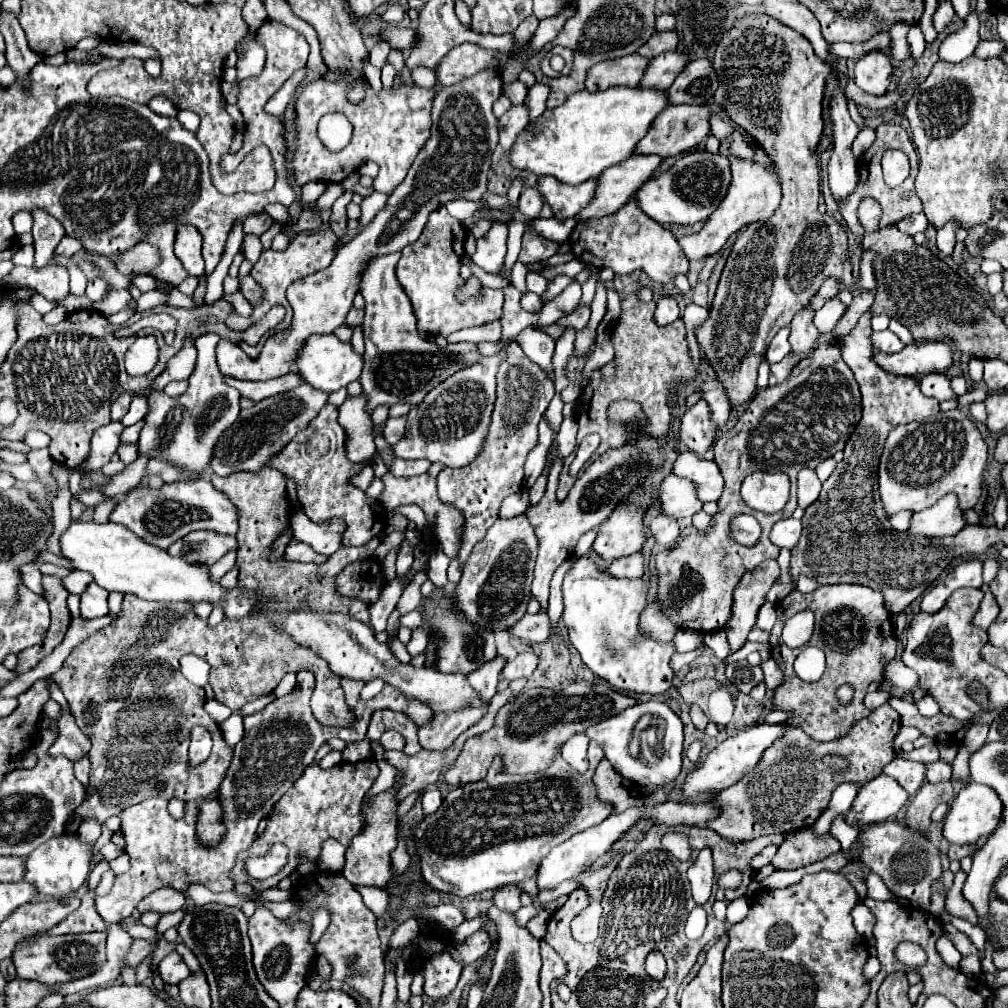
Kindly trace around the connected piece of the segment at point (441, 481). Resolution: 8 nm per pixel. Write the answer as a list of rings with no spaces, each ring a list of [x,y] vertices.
[[[511,344],[507,348],[507,360],[497,372],[497,402],[483,456],[465,468],[445,468],[437,476],[439,494],[445,494],[445,502],[463,514],[464,536],[458,555],[461,566],[467,561],[475,544],[485,537],[487,530],[499,518],[501,502],[509,494],[521,490],[523,464],[529,450],[537,444],[537,426],[551,398],[553,384],[547,378],[547,372],[531,362],[519,344]]]

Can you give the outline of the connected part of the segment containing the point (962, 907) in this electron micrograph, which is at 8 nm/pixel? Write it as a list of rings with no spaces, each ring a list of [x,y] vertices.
[[[957,872],[955,874],[955,882],[951,886],[951,890],[947,892],[947,912],[951,912],[953,916],[959,916],[963,920],[969,920],[969,922],[975,922],[975,910],[967,904],[967,900],[963,898],[961,894],[961,888],[963,888],[963,882],[965,882],[967,874],[965,872]]]

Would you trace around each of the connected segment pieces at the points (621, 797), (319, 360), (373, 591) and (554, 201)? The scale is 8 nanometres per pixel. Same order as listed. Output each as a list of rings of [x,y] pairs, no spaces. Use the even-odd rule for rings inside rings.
[[[603,758],[593,776],[597,798],[601,802],[609,802],[615,812],[623,812],[627,808],[635,808],[643,804],[643,796],[633,782],[625,782],[619,772],[613,770],[607,758]]]
[[[313,334],[299,348],[295,358],[295,372],[309,382],[313,388],[323,392],[335,392],[345,388],[349,382],[357,380],[363,370],[363,356],[359,356],[351,344],[343,344],[335,334]]]
[[[369,558],[343,568],[335,578],[335,588],[341,596],[357,598],[371,606],[379,600],[379,594],[385,588],[385,576],[379,562]]]
[[[543,176],[537,180],[537,190],[541,198],[551,206],[553,216],[557,220],[565,220],[577,216],[577,212],[591,202],[595,180],[587,180],[577,186],[567,186],[559,184],[557,180],[551,180],[551,176]]]

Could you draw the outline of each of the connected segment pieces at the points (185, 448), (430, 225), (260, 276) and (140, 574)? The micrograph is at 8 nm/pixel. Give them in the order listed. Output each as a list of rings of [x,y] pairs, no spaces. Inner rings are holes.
[[[205,332],[197,336],[197,366],[189,378],[189,388],[177,398],[167,396],[161,390],[149,394],[149,412],[145,416],[145,426],[139,438],[139,452],[149,454],[151,458],[165,458],[181,468],[189,470],[193,476],[207,474],[211,448],[215,440],[227,430],[239,416],[239,392],[223,384],[223,374],[219,372],[215,346],[221,340],[219,334]]]
[[[441,206],[435,212],[431,212],[419,240],[401,250],[401,258],[397,264],[397,280],[401,282],[405,294],[413,304],[413,312],[417,316],[417,330],[421,334],[427,332],[427,334],[447,336],[455,330],[467,326],[483,326],[487,322],[501,318],[503,292],[499,290],[483,288],[477,296],[469,298],[463,304],[455,300],[457,290],[463,286],[463,280],[457,270],[463,256],[463,244],[465,244],[465,228],[461,226],[459,220],[449,216],[447,210]]]
[[[327,228],[327,230],[315,230],[315,232],[301,232],[301,234],[297,234],[295,238],[291,238],[289,240],[289,246],[285,248],[285,250],[281,250],[281,252],[275,252],[275,250],[263,250],[263,254],[261,254],[261,258],[259,258],[259,262],[253,266],[253,270],[251,270],[251,276],[255,278],[255,282],[261,286],[261,290],[263,290],[263,300],[261,300],[261,304],[257,304],[257,306],[253,306],[253,312],[251,312],[251,316],[241,316],[241,314],[237,314],[237,312],[231,312],[231,316],[227,316],[227,320],[225,320],[225,324],[231,328],[231,330],[235,330],[235,332],[243,332],[243,330],[247,330],[253,322],[257,322],[261,316],[265,316],[265,312],[271,308],[271,306],[275,306],[275,304],[281,304],[285,310],[287,310],[287,314],[285,314],[285,320],[279,324],[279,328],[275,328],[275,330],[285,330],[289,324],[291,324],[291,308],[289,308],[289,304],[287,304],[287,300],[285,300],[285,290],[287,290],[287,286],[291,284],[291,282],[295,282],[295,280],[299,280],[299,278],[305,278],[305,276],[309,276],[309,274],[315,274],[317,270],[323,270],[325,266],[329,266],[331,264],[331,260],[335,258],[335,242],[333,242],[333,230],[331,228]]]
[[[75,520],[61,534],[59,546],[63,558],[67,558],[75,570],[89,572],[93,580],[109,592],[117,590],[125,594],[135,594],[143,600],[163,600],[163,602],[209,600],[211,604],[223,604],[225,618],[229,620],[247,618],[257,604],[255,592],[243,588],[225,590],[219,584],[213,584],[209,580],[205,566],[189,564],[181,558],[171,556],[167,550],[145,544],[135,534],[131,534],[123,524],[115,524],[115,522],[97,524],[93,520],[89,522]]]

